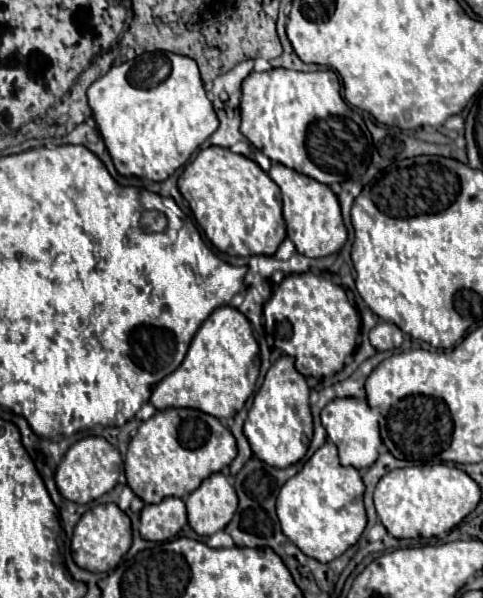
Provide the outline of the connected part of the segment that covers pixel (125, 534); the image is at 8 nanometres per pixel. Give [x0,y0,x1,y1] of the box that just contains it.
[71,504,131,572]

